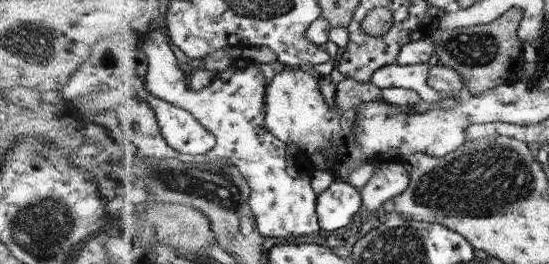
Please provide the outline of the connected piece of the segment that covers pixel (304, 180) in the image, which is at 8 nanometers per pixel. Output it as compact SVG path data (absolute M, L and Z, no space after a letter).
M162 28L155 30L143 41L146 54L149 56L149 73L147 74L147 88L160 100L167 100L180 108L193 112L206 129L218 136L218 146L208 154L200 154L191 158L196 163L216 163L220 159L230 159L246 177L252 187L251 206L256 214L259 229L266 237L291 238L293 236L306 236L324 230L321 228L320 215L318 215L318 202L320 196L313 187L315 174L318 172L314 158L297 152L289 143L277 138L267 127L267 90L269 80L266 80L264 68L255 63L238 63L230 69L220 73L213 83L200 91L190 87L188 77L183 68L176 64L178 56L172 50L170 35L163 33Z

